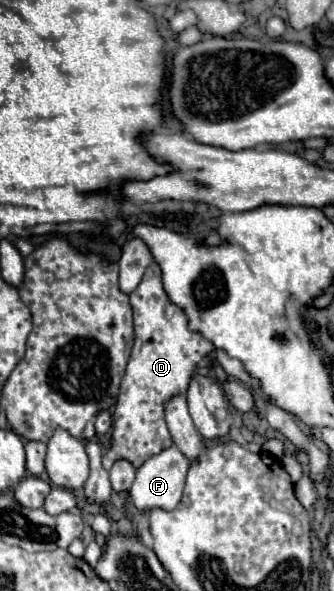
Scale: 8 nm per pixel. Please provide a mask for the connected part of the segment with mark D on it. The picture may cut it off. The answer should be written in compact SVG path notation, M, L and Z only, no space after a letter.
M156 263L146 269L144 279L130 293L130 305L134 311L136 341L112 415L112 449L108 449L102 459L106 469L110 469L118 459L128 459L134 467L140 467L150 455L172 445L172 435L164 423L164 403L174 395L186 393L198 363L214 349L208 339L188 327L184 311L168 299L162 287L162 271Z

